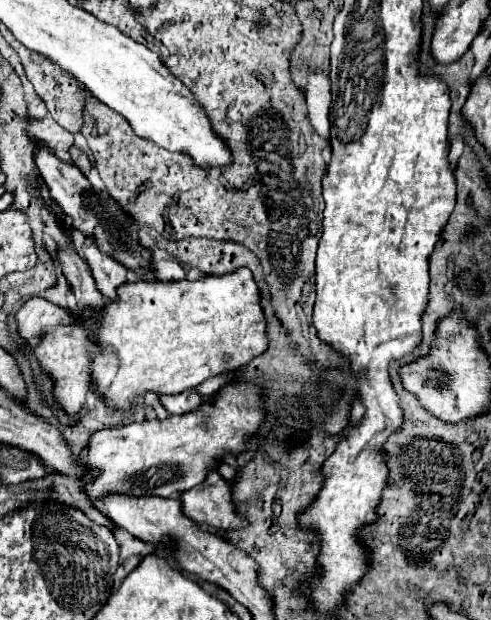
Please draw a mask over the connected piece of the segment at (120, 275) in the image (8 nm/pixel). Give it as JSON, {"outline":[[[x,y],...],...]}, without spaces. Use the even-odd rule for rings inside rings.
{"outline":[[[86,238],[84,246],[82,246],[82,256],[88,262],[90,270],[92,270],[92,278],[98,286],[98,290],[108,298],[108,300],[116,300],[118,294],[118,286],[122,286],[126,282],[126,272],[122,264],[118,264],[116,260],[112,260],[110,256],[102,254],[96,244],[92,242],[92,238]]]}

